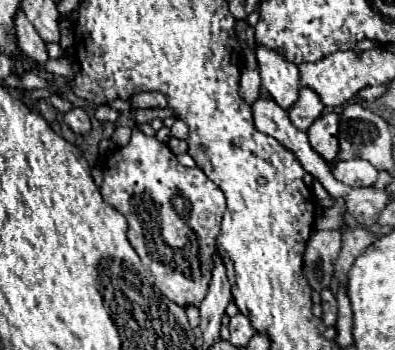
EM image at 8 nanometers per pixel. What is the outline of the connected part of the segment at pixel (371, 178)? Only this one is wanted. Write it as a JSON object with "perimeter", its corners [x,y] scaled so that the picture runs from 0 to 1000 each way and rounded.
{"perimeter":[[[896,451],[896,457],[881,457],[881,463],[856,463],[851,480],[841,486],[846,509],[881,526],[881,531],[896,531],[896,537],[911,537],[911,531],[947,531],[952,514],[957,514],[957,486],[916,457],[916,451]]]}

